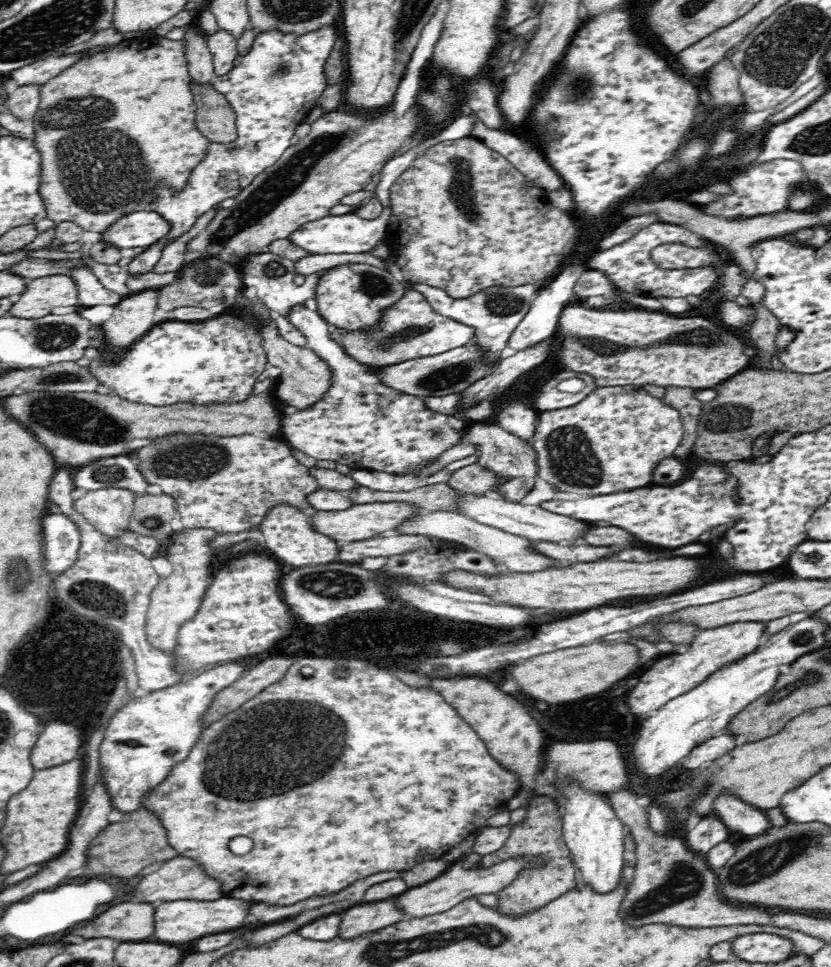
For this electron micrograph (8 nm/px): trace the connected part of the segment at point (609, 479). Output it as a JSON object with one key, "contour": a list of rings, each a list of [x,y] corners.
{"contour":[[[627,385],[620,387],[597,387],[588,397],[584,398],[582,402],[578,402],[578,404],[574,404],[574,406],[539,412],[536,430],[534,430],[534,438],[532,438],[531,443],[536,451],[536,455],[538,455],[538,477],[550,483],[565,497],[594,497],[653,485],[654,468],[656,468],[662,460],[673,457],[674,450],[676,450],[676,448],[680,446],[680,442],[682,442],[682,436],[684,436],[684,428],[682,427],[680,412],[677,409],[662,402],[661,398],[650,396],[642,387]]]}

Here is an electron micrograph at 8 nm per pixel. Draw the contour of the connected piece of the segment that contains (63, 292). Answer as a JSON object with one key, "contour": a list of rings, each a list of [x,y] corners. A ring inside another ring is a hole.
{"contour":[[[70,275],[41,276],[29,279],[26,292],[12,304],[8,315],[35,320],[50,314],[56,306],[78,306],[78,285]]]}

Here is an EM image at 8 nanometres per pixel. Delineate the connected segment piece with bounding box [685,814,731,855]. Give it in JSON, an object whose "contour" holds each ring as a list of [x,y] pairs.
{"contour":[[[706,816],[702,818],[696,828],[692,828],[685,836],[685,843],[694,852],[706,854],[712,847],[720,842],[727,841],[731,831],[725,826],[720,818]]]}

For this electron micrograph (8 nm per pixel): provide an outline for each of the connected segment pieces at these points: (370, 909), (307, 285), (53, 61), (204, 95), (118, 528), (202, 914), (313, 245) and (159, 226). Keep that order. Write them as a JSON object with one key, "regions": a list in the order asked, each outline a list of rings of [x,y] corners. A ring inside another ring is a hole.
{"regions":[[[[390,900],[354,906],[342,914],[340,938],[354,938],[364,932],[374,932],[400,920],[406,920],[406,914],[396,906],[396,902]]],[[[270,251],[258,254],[258,259],[259,261],[256,263],[243,263],[239,266],[243,284],[245,287],[256,288],[256,296],[262,300],[264,306],[272,312],[273,316],[286,317],[294,306],[305,306],[308,298],[315,298],[314,288],[316,288],[318,280],[328,272],[328,269],[313,272],[306,276],[307,280],[302,286],[298,286],[293,281],[295,276],[293,260],[270,253]]],[[[84,51],[45,58],[22,66],[22,68],[17,68],[8,74],[7,77],[15,80],[19,86],[24,86],[24,84],[43,85],[54,76],[58,76],[62,70],[66,70],[68,66],[76,64],[78,60],[82,60],[82,56],[84,56]]],[[[190,82],[190,90],[196,105],[196,127],[211,142],[228,144],[234,142],[238,132],[236,129],[236,113],[228,99],[216,91],[210,84]]],[[[99,488],[74,500],[74,509],[102,534],[119,537],[127,532],[138,496],[126,488]]],[[[220,898],[212,902],[200,902],[200,900],[176,900],[156,906],[156,932],[154,938],[160,942],[172,942],[182,944],[196,938],[202,938],[206,934],[216,934],[224,930],[234,930],[244,924],[244,918],[250,914],[252,902],[238,900],[238,898]]],[[[384,207],[381,215],[374,220],[358,217],[356,213],[348,213],[342,216],[328,216],[302,224],[298,230],[294,230],[288,239],[312,254],[348,254],[361,253],[372,250],[383,234],[389,230],[391,208]]],[[[156,211],[130,212],[110,228],[101,233],[102,241],[126,250],[128,253],[138,246],[148,247],[170,232],[170,222],[165,221]]]]}

